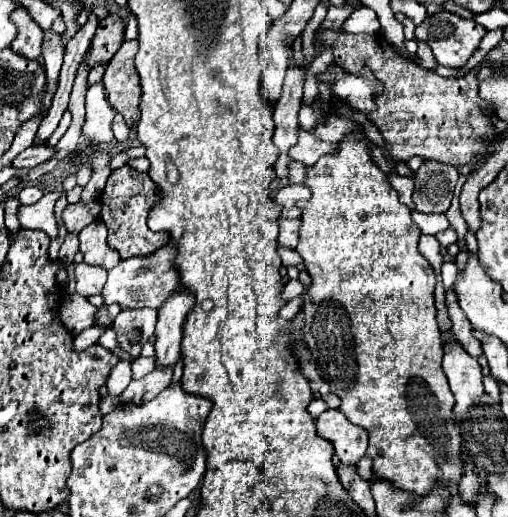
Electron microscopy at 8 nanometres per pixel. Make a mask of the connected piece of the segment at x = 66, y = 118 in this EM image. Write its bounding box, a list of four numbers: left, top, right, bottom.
[46,109,71,147]

